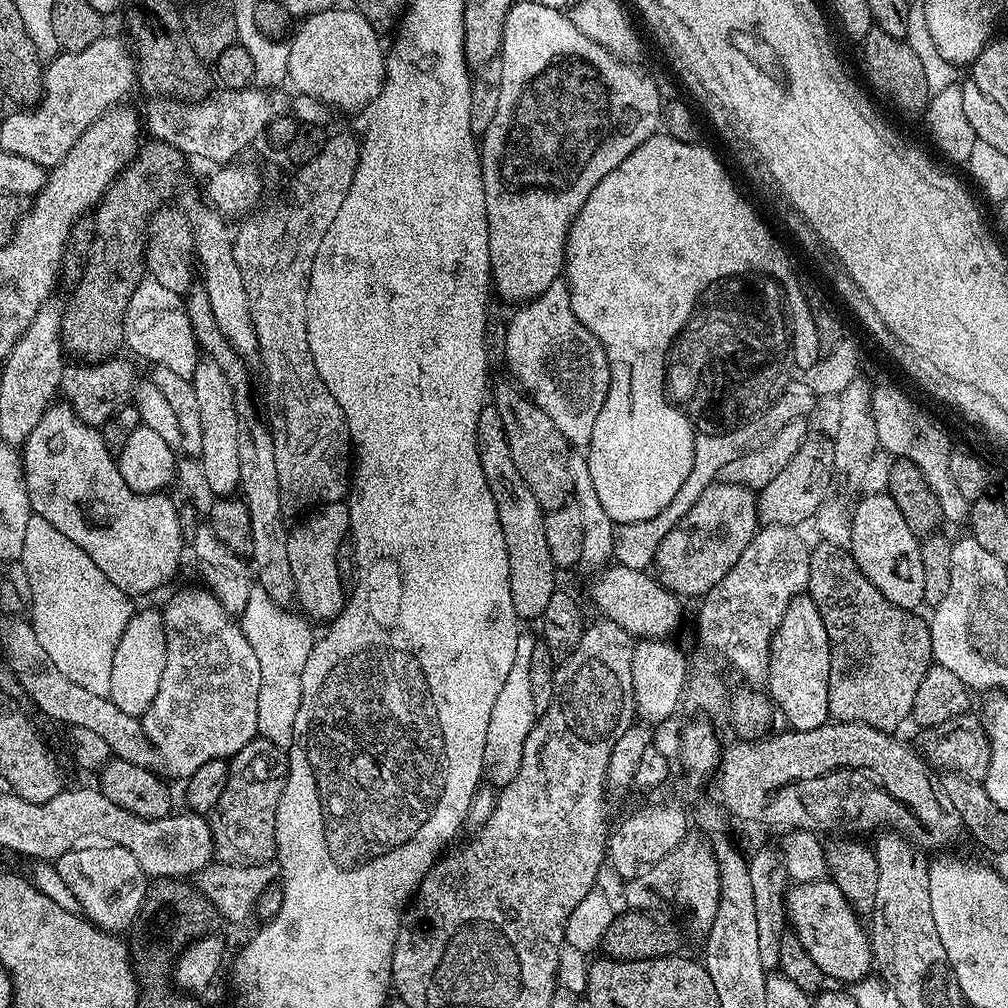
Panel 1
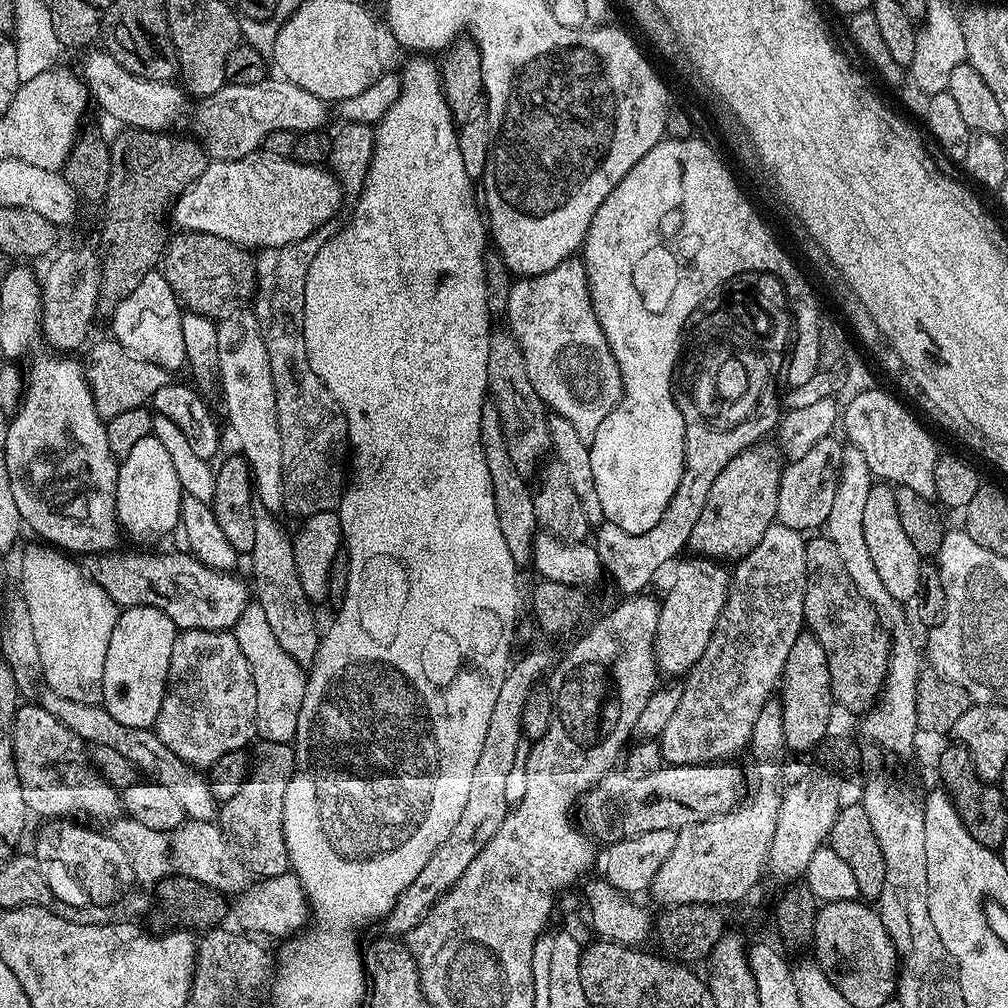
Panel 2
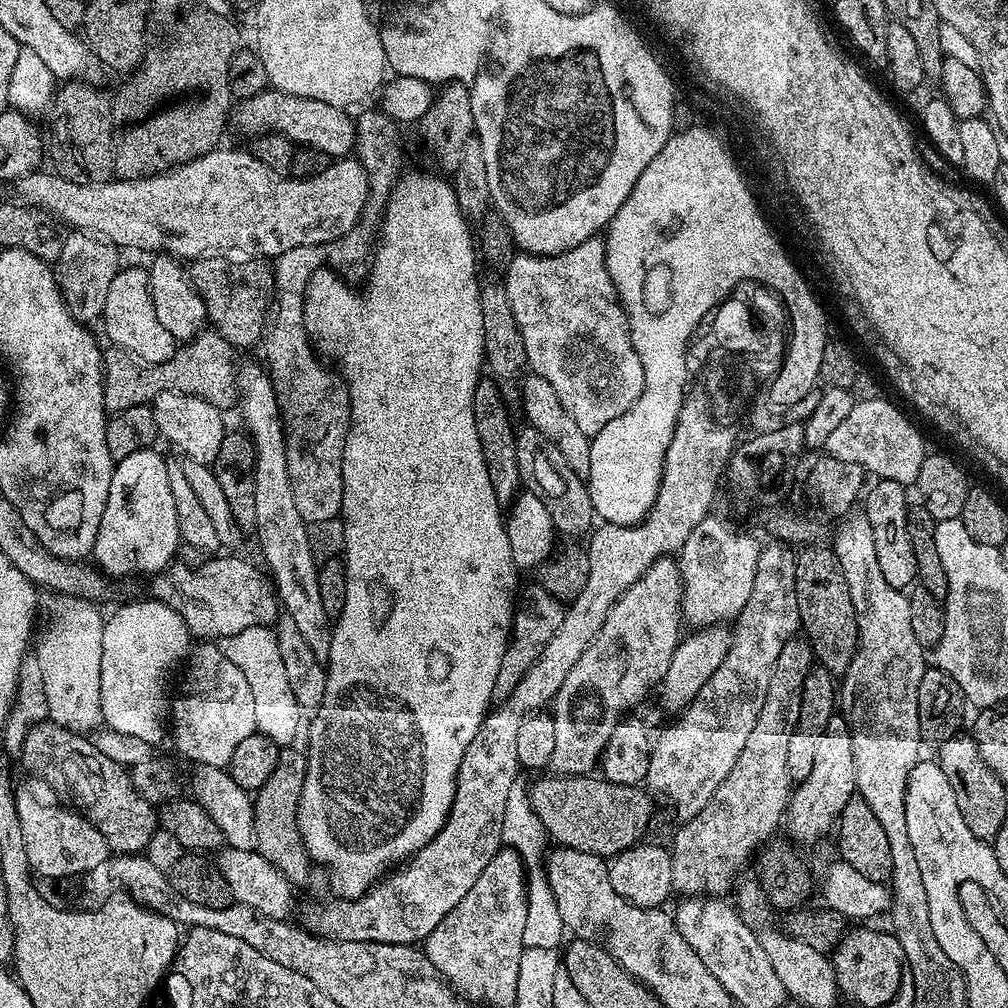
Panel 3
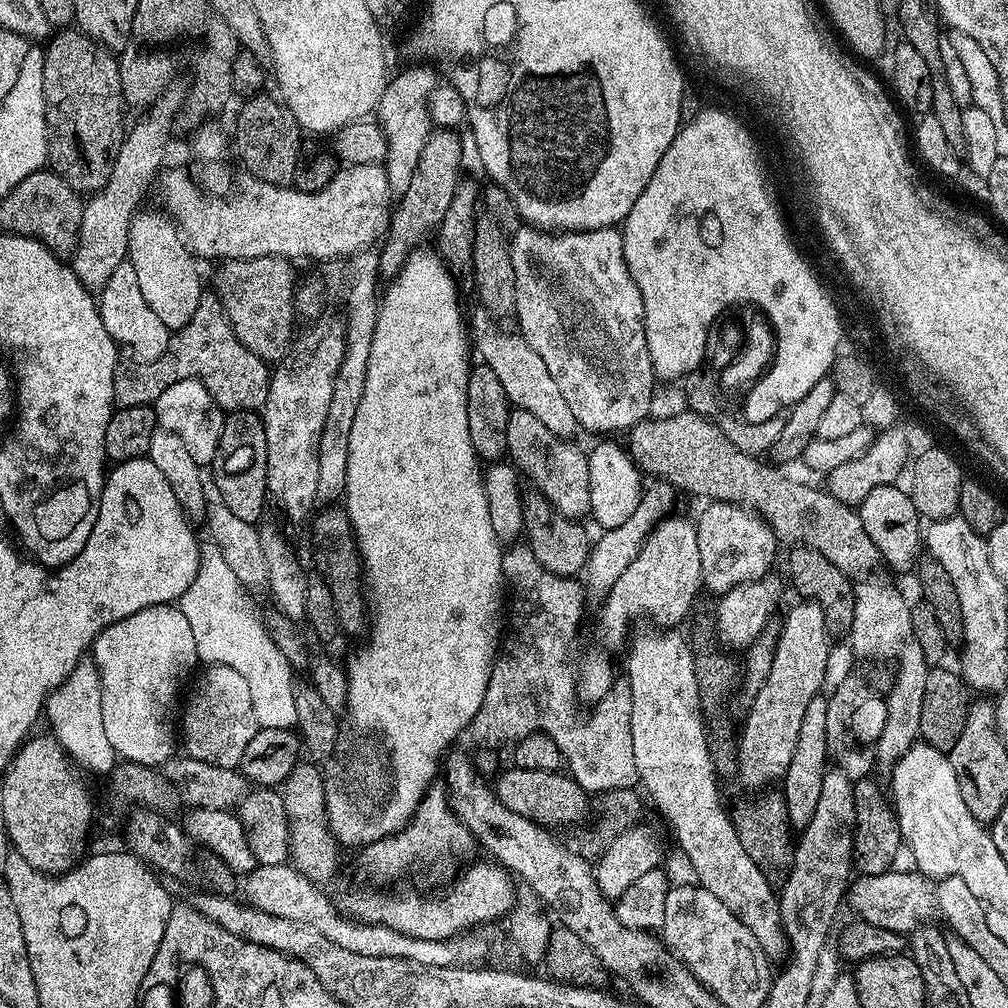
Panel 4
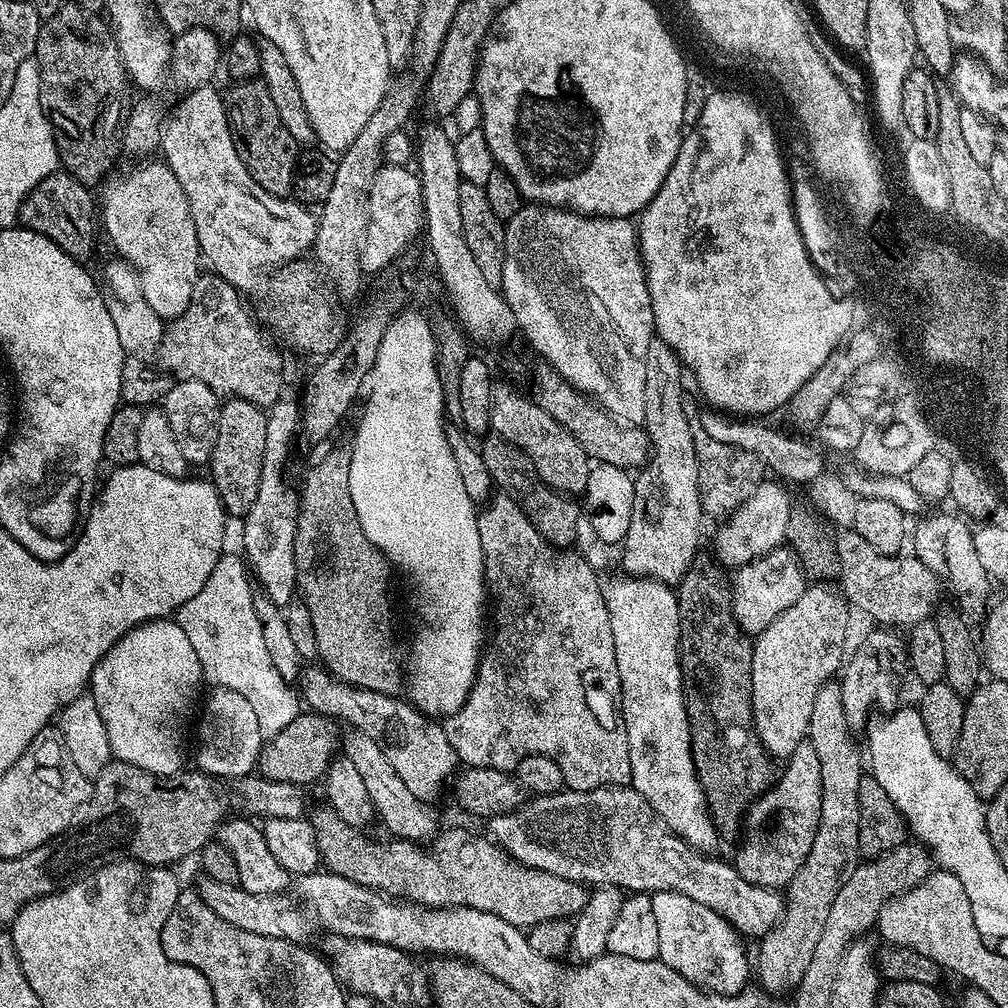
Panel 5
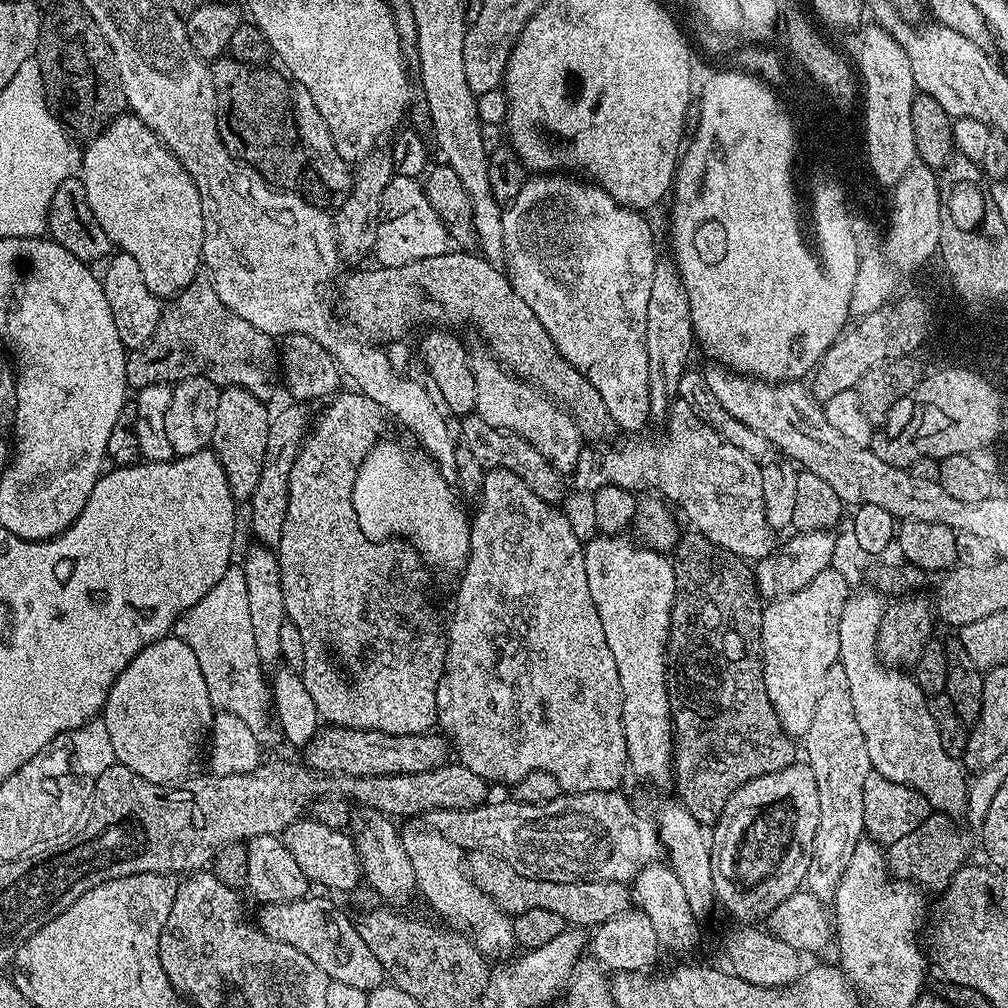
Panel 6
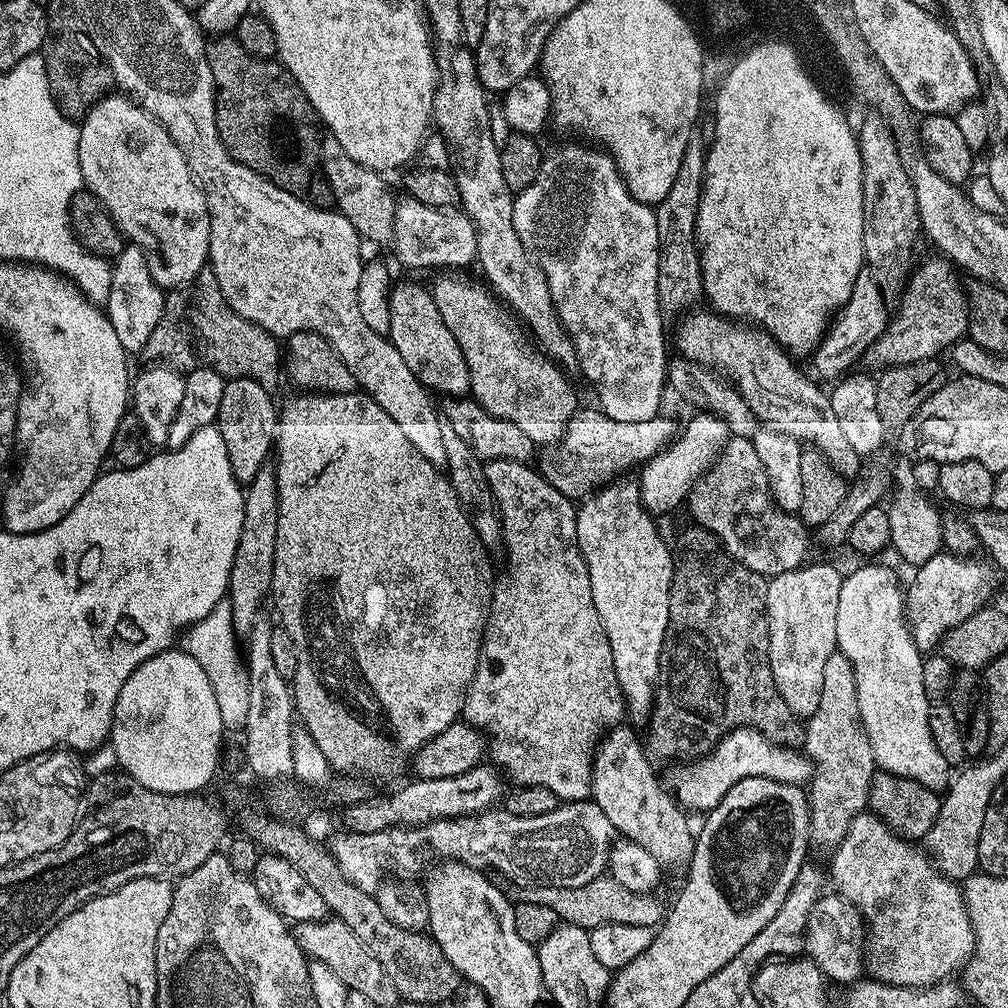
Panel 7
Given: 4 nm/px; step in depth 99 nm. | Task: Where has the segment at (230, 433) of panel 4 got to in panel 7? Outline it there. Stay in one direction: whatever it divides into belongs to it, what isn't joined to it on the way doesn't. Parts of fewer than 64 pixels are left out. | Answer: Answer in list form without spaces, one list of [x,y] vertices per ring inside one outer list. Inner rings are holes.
[[[232,378],[222,390],[222,406],[216,415],[216,424],[226,442],[226,455],[230,457],[230,470],[242,486],[247,486],[266,467],[267,458],[274,448],[276,422],[278,419],[277,401],[272,401],[273,393],[258,382],[243,378]]]

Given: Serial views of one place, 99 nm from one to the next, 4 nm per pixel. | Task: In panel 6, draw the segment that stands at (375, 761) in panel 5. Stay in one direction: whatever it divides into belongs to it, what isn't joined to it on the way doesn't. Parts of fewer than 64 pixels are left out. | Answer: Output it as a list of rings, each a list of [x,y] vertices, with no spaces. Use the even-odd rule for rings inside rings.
[[[422,826],[420,829],[405,829],[402,834],[402,842],[414,870],[419,895],[422,894],[425,900],[451,923],[449,924],[451,927],[470,935],[475,948],[488,958],[504,954],[511,947],[515,947],[511,919],[507,916],[507,913],[501,911],[500,907],[493,902],[491,896],[481,891],[471,875],[468,875],[466,854],[462,848],[458,847],[456,843],[450,842],[440,832],[427,830]]]

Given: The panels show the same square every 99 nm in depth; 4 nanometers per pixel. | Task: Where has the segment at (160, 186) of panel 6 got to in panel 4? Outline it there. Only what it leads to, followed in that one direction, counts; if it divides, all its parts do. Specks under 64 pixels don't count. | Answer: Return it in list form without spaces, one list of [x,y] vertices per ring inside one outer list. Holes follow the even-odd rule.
[[[140,210],[128,221],[128,260],[138,274],[138,287],[150,310],[166,322],[169,330],[175,330],[186,327],[190,318],[194,318],[194,310],[198,310],[202,295],[200,272],[175,220],[167,211],[159,211]]]

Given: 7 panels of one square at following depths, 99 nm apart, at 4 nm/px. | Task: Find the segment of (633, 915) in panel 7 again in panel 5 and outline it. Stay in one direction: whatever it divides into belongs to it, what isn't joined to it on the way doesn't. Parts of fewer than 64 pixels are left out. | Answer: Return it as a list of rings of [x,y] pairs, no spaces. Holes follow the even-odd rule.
[[[332,807],[314,808],[311,809],[312,814],[310,812],[310,821],[323,867],[342,878],[350,878],[350,882],[358,882],[358,886],[375,888],[377,892],[397,900],[407,900],[409,904],[423,904],[425,908],[486,910],[490,914],[498,914],[502,922],[510,922],[521,930],[533,928],[538,922],[575,918],[587,904],[590,892],[585,885],[519,864],[487,835],[475,836],[464,828],[445,827],[431,841],[432,852],[423,852],[419,843],[406,839],[392,838],[388,840],[389,844],[374,844],[363,836],[363,831],[347,825]]]

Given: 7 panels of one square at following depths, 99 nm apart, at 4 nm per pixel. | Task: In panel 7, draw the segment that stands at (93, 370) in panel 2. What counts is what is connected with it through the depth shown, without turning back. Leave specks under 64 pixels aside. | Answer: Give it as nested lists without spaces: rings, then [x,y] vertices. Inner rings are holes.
[[[211,270],[198,273],[187,284],[181,284],[165,295],[162,318],[158,318],[158,326],[154,326],[154,334],[150,334],[150,342],[146,342],[142,356],[148,362],[167,362],[177,370],[213,368],[225,378],[253,380],[269,390],[275,389],[275,384],[280,378],[282,380],[282,348],[277,337],[257,324],[251,324],[228,305]]]

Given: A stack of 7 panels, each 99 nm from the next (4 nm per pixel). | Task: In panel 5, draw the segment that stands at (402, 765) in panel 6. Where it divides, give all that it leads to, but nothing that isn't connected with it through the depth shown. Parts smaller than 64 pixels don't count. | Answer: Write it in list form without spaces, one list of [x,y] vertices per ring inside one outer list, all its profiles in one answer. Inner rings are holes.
[[[301,711],[294,722],[290,722],[290,726],[265,739],[264,747],[260,749],[259,775],[274,782],[290,782],[301,786],[309,786],[315,780],[316,783],[323,781],[338,752],[338,734],[336,738],[334,725],[329,717],[318,712]]]

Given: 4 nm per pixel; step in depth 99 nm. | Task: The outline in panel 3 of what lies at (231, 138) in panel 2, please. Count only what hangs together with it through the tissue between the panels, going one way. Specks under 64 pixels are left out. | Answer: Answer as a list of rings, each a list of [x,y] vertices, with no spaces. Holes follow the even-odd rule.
[[[265,90],[249,100],[239,101],[234,112],[234,124],[244,132],[252,132],[251,134],[268,134],[275,130],[292,141],[293,145],[322,150],[330,158],[344,158],[358,143],[355,119],[351,115],[348,117],[348,114],[343,108],[330,106],[330,102]]]

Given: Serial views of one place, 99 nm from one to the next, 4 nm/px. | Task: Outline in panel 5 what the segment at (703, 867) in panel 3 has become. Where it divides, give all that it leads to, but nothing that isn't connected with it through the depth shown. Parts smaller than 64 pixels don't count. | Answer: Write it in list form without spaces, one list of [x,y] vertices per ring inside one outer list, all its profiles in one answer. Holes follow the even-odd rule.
[[[824,582],[809,583],[802,598],[798,598],[794,606],[786,606],[766,630],[759,632],[752,646],[752,728],[764,743],[764,749],[777,758],[792,756],[794,750],[798,750],[798,742],[806,739],[810,710],[814,710],[814,694],[841,671],[846,656],[844,643],[848,640],[850,605],[833,588]]]

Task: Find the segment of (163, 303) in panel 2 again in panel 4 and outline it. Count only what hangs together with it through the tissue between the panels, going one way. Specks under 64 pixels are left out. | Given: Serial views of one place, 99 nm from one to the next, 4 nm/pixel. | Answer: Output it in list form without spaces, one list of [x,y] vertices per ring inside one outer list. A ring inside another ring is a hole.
[[[128,259],[121,262],[114,274],[110,274],[110,282],[106,282],[104,291],[99,293],[98,303],[106,334],[110,334],[110,338],[121,349],[129,348],[133,361],[149,364],[162,358],[162,354],[167,352],[170,330],[166,322],[160,321],[158,314],[150,310],[146,298],[142,298],[142,289],[138,287],[138,274]]]

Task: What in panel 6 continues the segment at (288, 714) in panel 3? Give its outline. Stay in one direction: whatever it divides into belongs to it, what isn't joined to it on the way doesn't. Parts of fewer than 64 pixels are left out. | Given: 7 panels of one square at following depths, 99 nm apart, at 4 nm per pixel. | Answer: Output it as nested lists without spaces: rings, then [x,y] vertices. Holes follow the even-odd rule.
[[[229,566],[226,574],[210,586],[208,593],[190,610],[176,619],[174,635],[198,658],[206,690],[213,709],[233,712],[238,718],[251,721],[266,704],[266,680],[260,677],[262,661],[254,646],[254,629],[250,626],[250,602],[246,602],[246,574],[243,567]]]

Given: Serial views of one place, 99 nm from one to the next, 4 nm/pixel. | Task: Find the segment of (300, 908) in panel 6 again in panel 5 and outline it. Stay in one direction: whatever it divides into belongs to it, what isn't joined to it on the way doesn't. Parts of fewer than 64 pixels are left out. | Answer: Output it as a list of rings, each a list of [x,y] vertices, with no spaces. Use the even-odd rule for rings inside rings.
[[[201,875],[199,879],[198,891],[202,902],[206,902],[206,906],[210,906],[210,910],[214,910],[214,914],[218,914],[218,918],[222,918],[222,922],[230,922],[230,926],[234,926],[238,930],[246,930],[250,934],[258,934],[266,938],[293,942],[305,939],[303,937],[305,909],[291,895],[288,897],[288,894],[284,892],[250,894],[250,890],[241,888],[239,884],[214,882],[214,878],[205,875]]]

